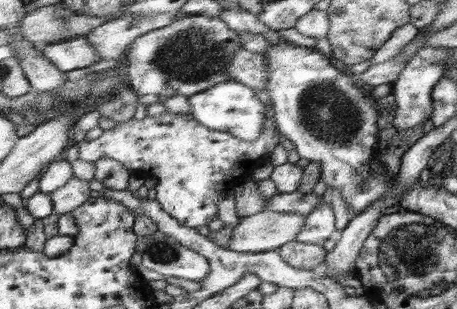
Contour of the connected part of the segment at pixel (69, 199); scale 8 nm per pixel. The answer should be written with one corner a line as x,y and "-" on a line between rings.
72,176
59,190
52,192
57,214
72,213
94,195
87,181

